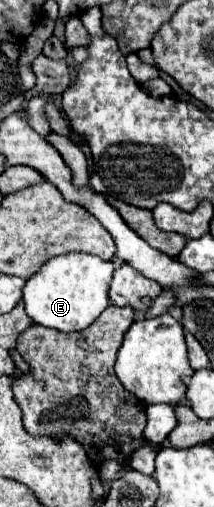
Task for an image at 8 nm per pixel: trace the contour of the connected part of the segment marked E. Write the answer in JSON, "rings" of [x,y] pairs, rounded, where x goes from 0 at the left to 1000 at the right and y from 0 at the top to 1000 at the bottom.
{"rings":[[[318,499],[234,511],[103,570],[112,606],[159,637],[290,657],[383,653],[505,606],[505,566],[523,554],[533,519],[477,515],[421,499]]]}

